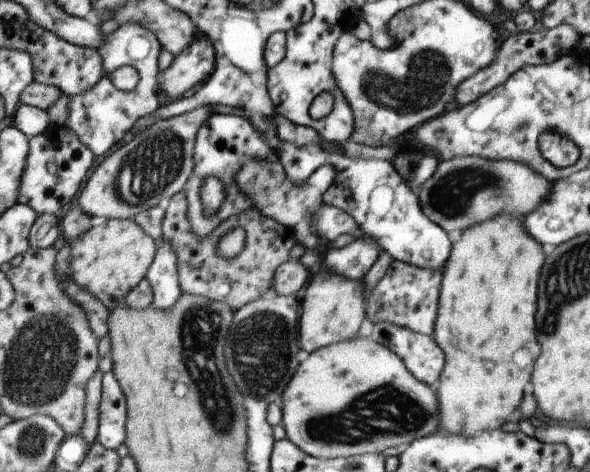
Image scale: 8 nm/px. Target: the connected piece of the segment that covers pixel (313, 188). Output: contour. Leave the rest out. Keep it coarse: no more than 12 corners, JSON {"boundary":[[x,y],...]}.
{"boundary":[[278,158],[242,162],[234,180],[259,213],[290,228],[294,244],[319,248],[310,230],[332,165],[304,184]]}

